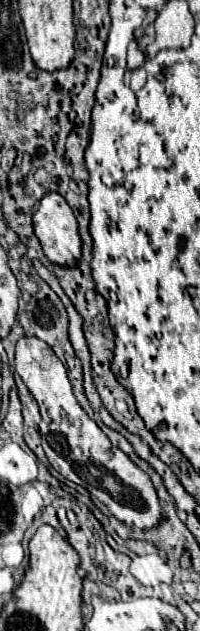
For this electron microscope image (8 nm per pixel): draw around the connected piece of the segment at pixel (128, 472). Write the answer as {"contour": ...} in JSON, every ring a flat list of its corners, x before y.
{"contour":[[22,337,16,345,16,371,38,401,42,419,50,429,48,449,52,451,48,451,46,457,52,467,62,477,86,487,88,493,102,501,118,521,134,527,136,531,158,527,164,521,164,515,150,477,134,465,126,453,114,449,102,429,78,405,66,367,56,353,36,337]]}

